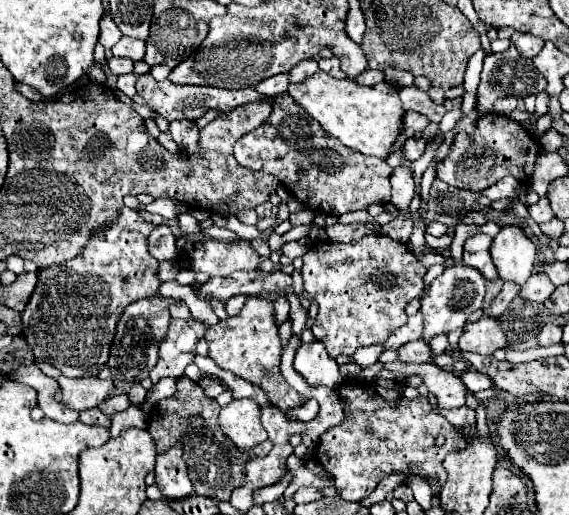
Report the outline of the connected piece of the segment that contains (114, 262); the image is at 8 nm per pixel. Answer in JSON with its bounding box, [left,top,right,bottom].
[23,208,161,378]

